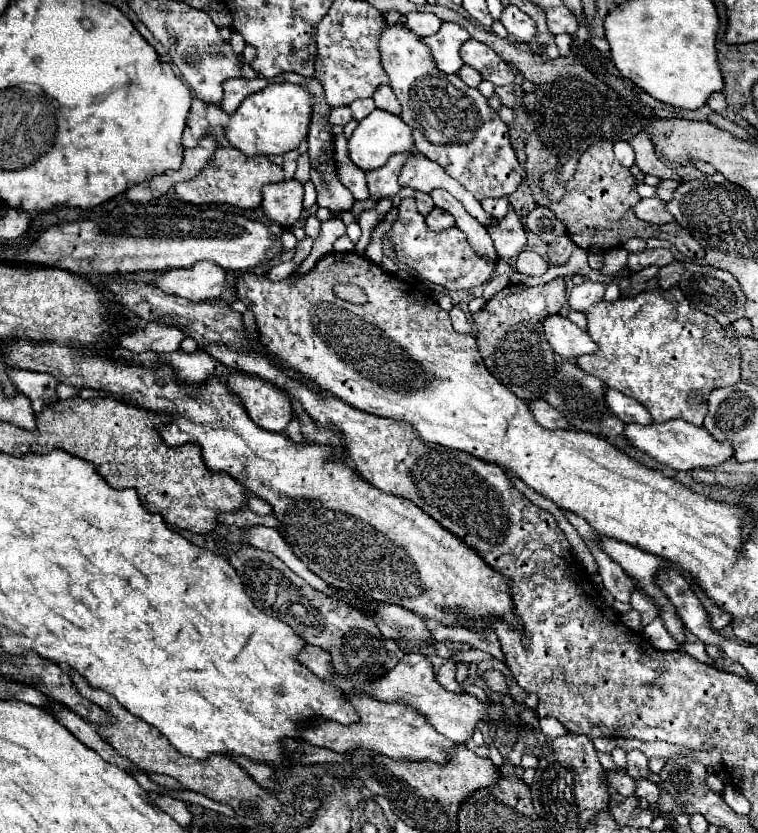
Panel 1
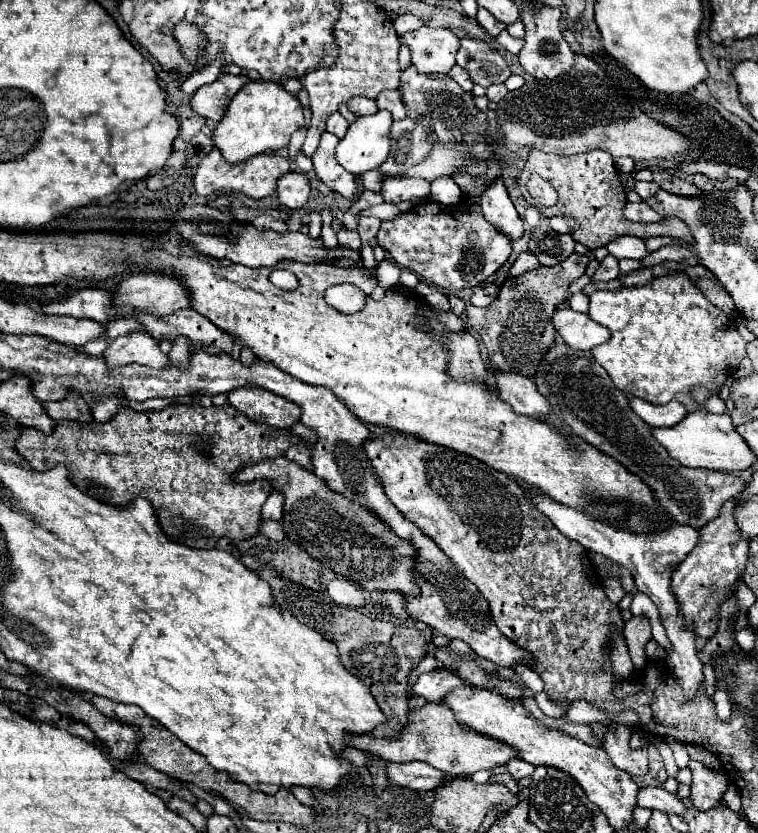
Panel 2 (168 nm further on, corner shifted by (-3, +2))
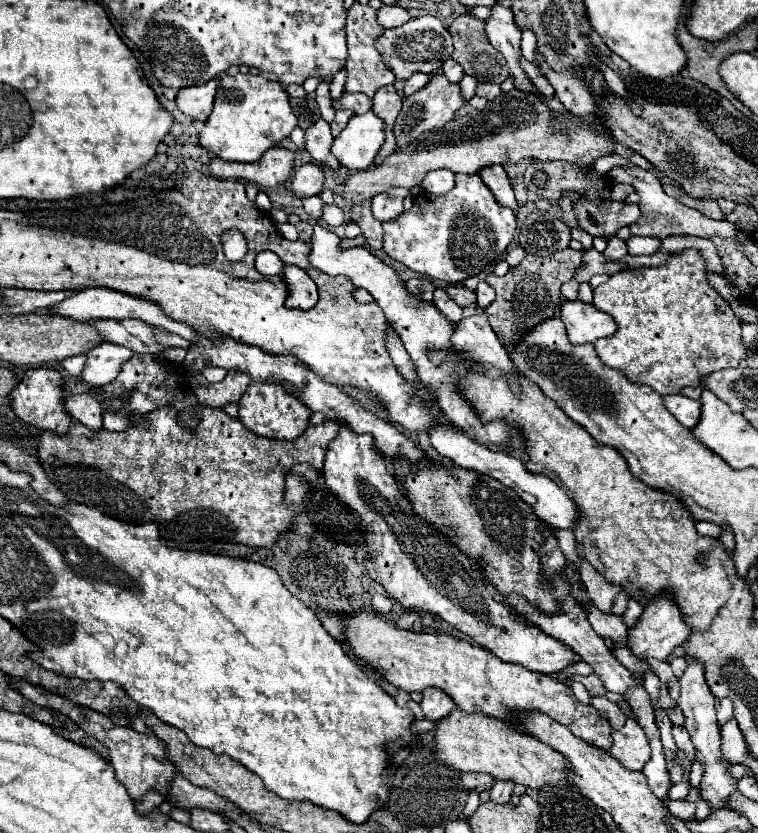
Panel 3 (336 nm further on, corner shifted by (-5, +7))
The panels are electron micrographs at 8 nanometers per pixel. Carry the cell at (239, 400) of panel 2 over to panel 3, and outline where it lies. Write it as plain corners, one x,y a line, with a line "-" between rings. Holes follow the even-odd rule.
251,382
245,390
245,394
239,400
239,418
241,422
255,432
257,436
265,438
279,438
279,440
293,440
299,434
305,432
309,426
309,408
293,398
283,386
279,384
267,384
267,382

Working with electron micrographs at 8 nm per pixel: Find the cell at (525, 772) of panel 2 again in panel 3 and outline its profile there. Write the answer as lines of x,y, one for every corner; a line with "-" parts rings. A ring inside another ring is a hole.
497,780
497,782
491,786
491,798
493,798
493,802
509,802
509,800
511,800
511,794
513,794
511,780
509,780
509,782

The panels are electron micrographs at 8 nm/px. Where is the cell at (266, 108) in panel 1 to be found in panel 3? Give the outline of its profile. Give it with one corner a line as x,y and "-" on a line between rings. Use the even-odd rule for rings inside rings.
221,74
215,106
199,134
199,144
213,156
229,162
257,162
265,150
279,144
297,128
297,116
289,104
287,90
269,78
249,74

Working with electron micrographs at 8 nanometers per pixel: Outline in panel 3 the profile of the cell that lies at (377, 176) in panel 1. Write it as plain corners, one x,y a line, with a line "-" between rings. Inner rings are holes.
437,70
433,80
425,88
407,96
407,100
403,102
403,108
401,108
395,128
393,128
395,138
397,138
397,148
407,148
411,142
419,140
419,136
423,132
431,132
433,128
443,128
443,124
447,124
453,118
453,114
465,104
467,104
467,100
463,98
459,86
447,82
447,78
441,74
441,70

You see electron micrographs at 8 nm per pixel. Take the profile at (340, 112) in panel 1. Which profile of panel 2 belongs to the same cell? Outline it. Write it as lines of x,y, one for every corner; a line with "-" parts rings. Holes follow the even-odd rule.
333,113
333,115
327,119
327,131
333,133
335,137
339,137
339,139
345,137
347,127
349,127
349,123
347,123
347,119
345,119
341,113

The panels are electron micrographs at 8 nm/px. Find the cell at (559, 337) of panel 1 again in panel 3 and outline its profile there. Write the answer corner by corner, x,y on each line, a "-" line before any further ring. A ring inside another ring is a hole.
579,300
563,302
559,318
567,328
571,344
595,342
599,338
615,334
617,330
617,324
609,314
597,310
593,304
585,304

